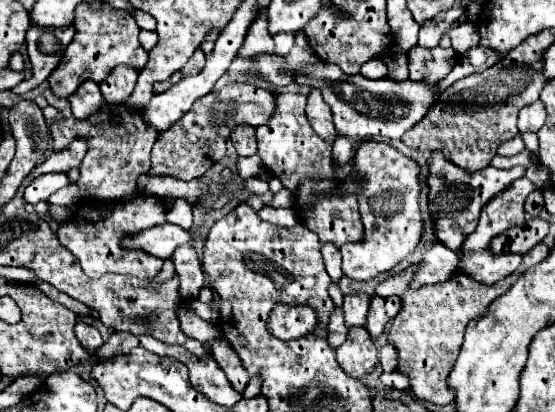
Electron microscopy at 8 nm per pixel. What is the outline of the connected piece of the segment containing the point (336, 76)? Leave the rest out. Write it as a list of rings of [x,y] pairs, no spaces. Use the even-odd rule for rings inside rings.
[[[319,61],[317,65],[305,65],[301,75],[297,75],[297,83],[309,85],[321,91],[325,103],[331,107],[333,123],[341,137],[333,145],[335,165],[345,165],[351,161],[353,143],[357,137],[371,135],[375,139],[401,139],[405,131],[409,131],[419,119],[427,115],[431,105],[441,101],[441,93],[437,85],[423,85],[423,81],[391,81],[391,77],[367,79],[363,75],[345,75],[337,65]]]

